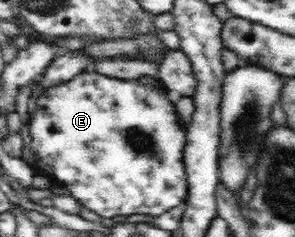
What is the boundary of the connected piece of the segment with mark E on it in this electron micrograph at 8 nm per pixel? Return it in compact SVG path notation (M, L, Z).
M83 70L67 82L62 82L53 88L49 87L33 100L29 116L29 135L32 139L30 148L34 162L42 166L42 170L53 180L53 183L63 186L77 201L104 217L123 214L142 214L156 217L174 206L182 205L185 200L185 190L187 190L182 163L183 144L186 140L185 129L177 122L173 103L165 97L165 93L161 93L157 87L153 87L153 84L155 81L149 78L130 81L129 79L111 78L95 70Z

